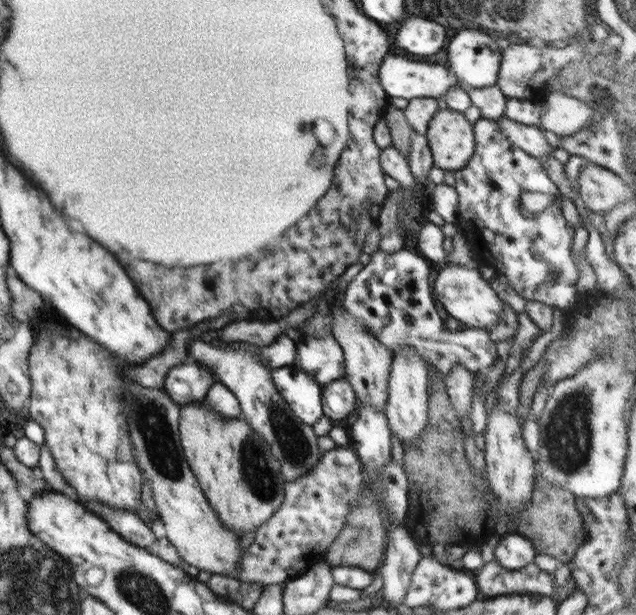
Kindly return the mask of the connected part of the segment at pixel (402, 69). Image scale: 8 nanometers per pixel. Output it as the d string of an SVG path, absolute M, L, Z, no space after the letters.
M389 54L383 59L378 79L381 88L385 89L389 98L406 98L407 100L425 98L426 96L439 98L455 86L464 88L467 93L471 90L471 87L456 80L456 76L453 76L449 72L449 67L444 64L439 66L439 64L427 64L427 62L413 62L413 60L407 60L401 56L389 56Z

